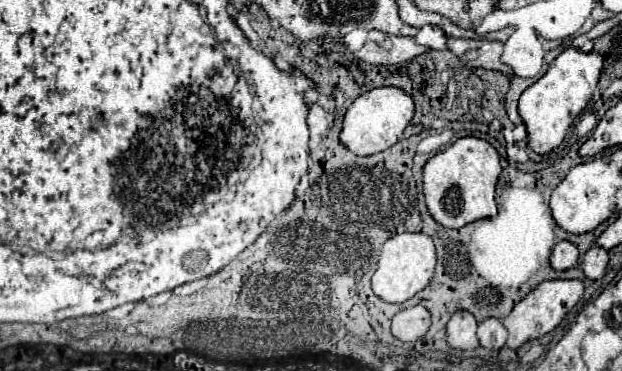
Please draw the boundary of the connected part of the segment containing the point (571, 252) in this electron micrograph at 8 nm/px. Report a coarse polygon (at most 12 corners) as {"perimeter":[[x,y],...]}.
{"perimeter":[[564,240],[552,248],[554,270],[568,270],[578,262],[578,248]]}

